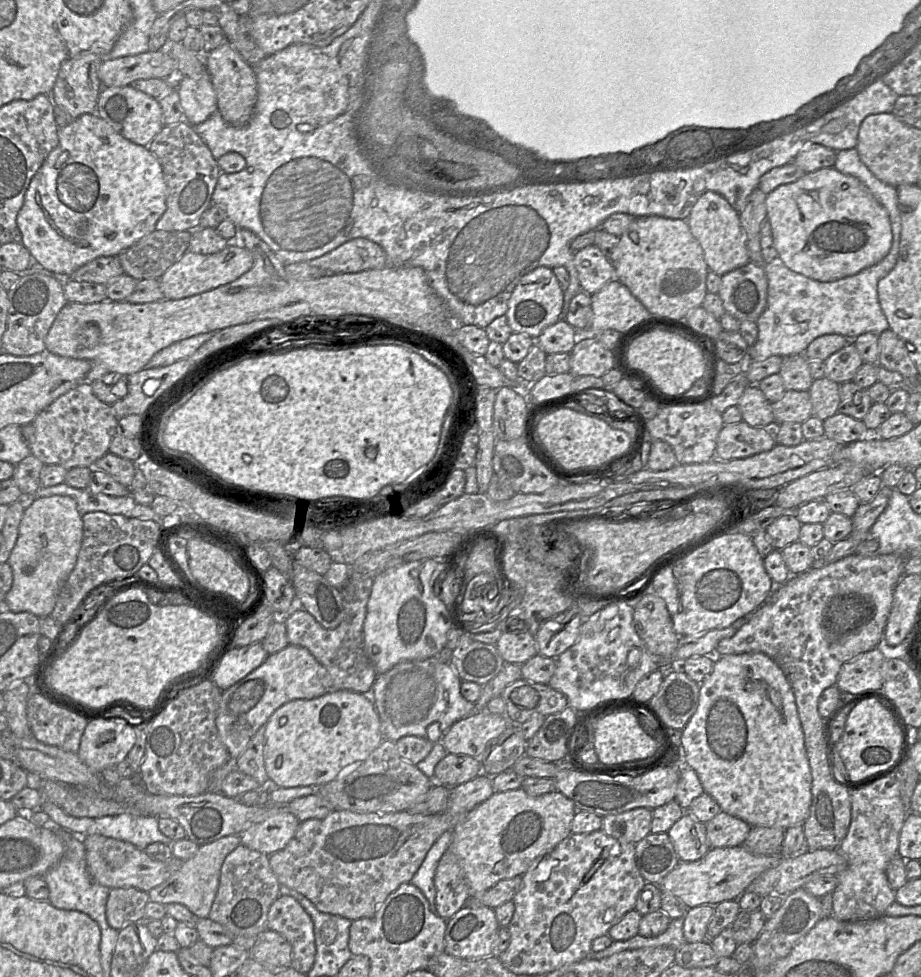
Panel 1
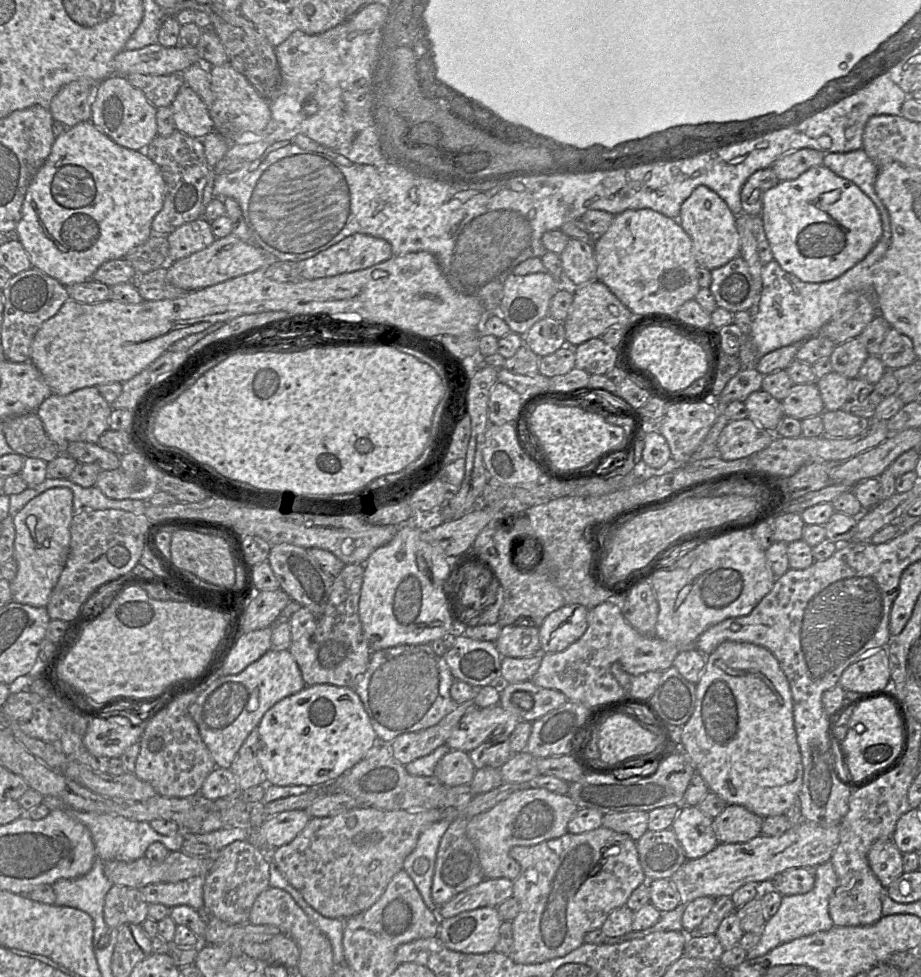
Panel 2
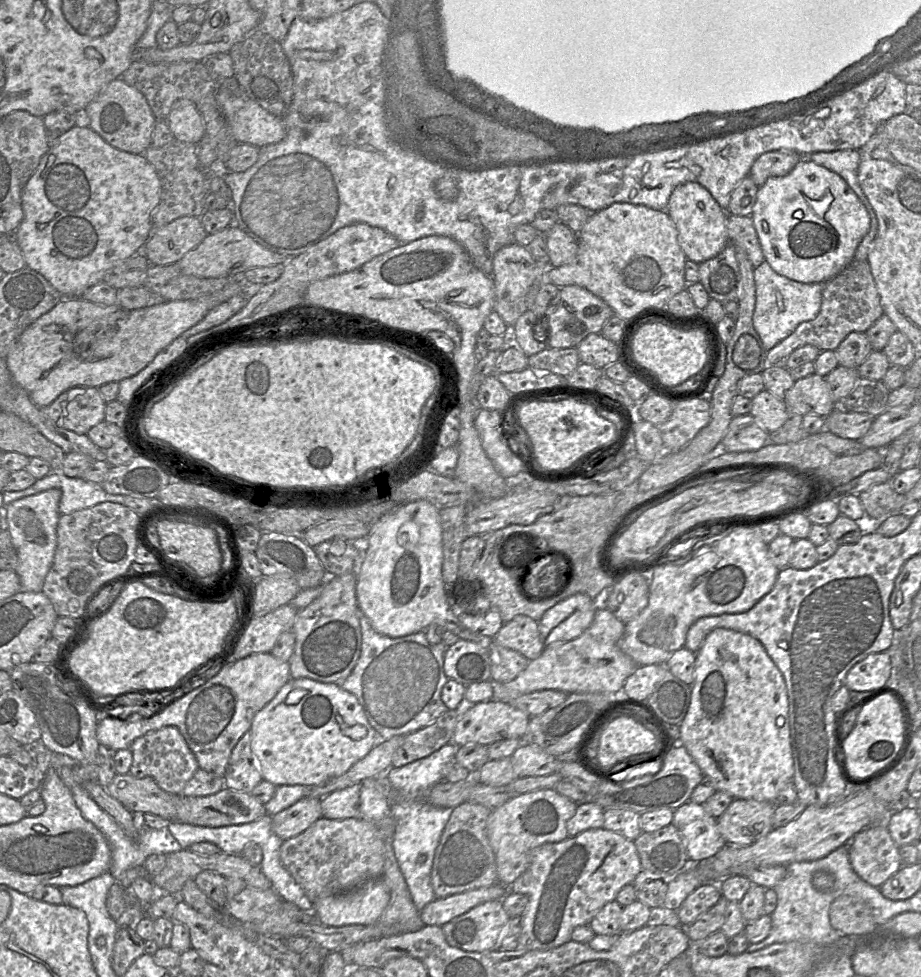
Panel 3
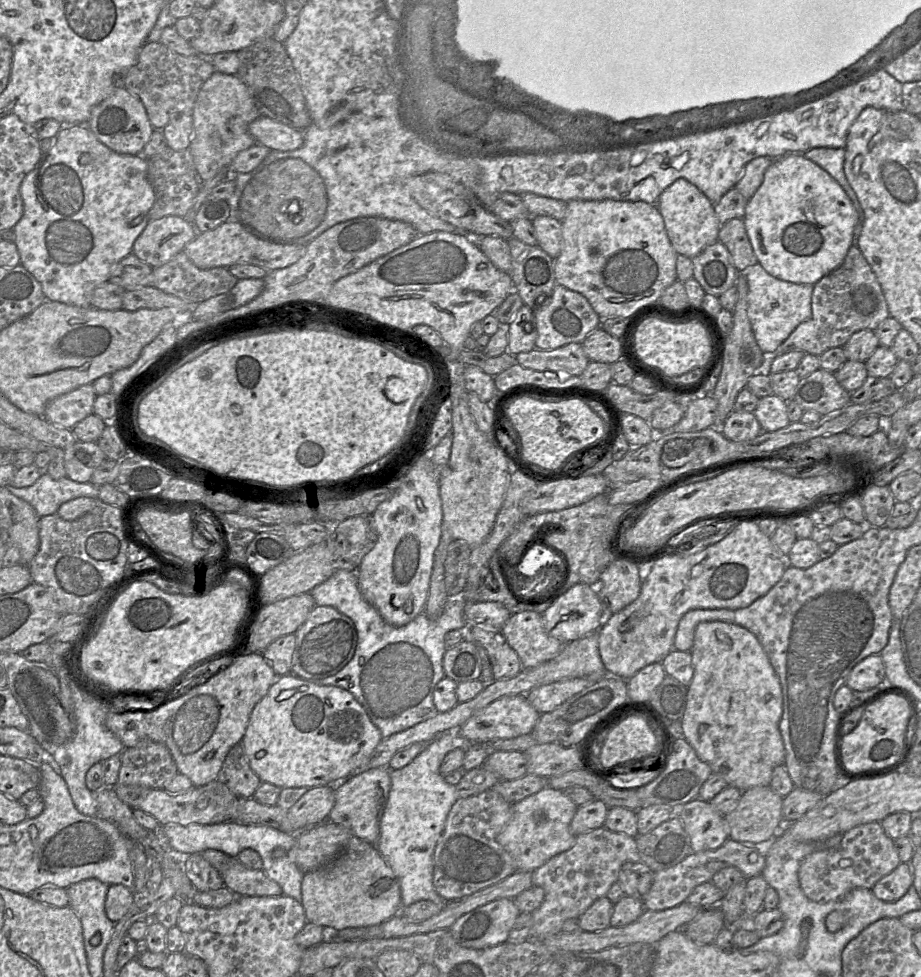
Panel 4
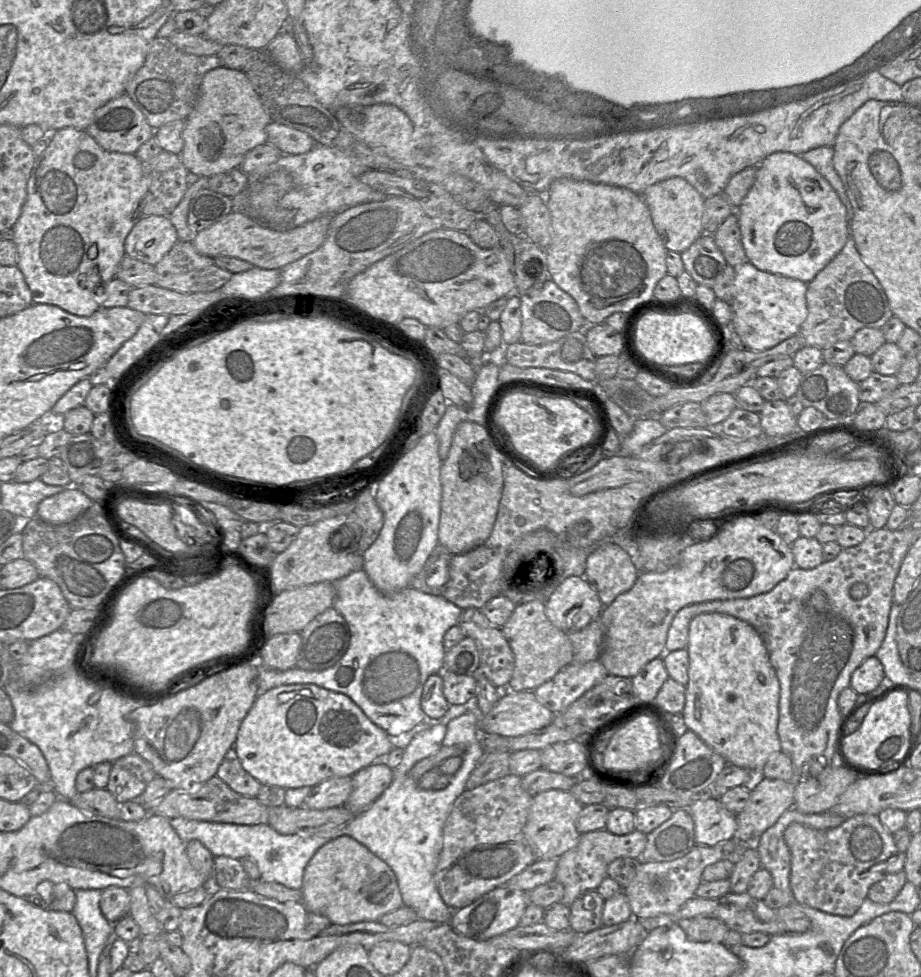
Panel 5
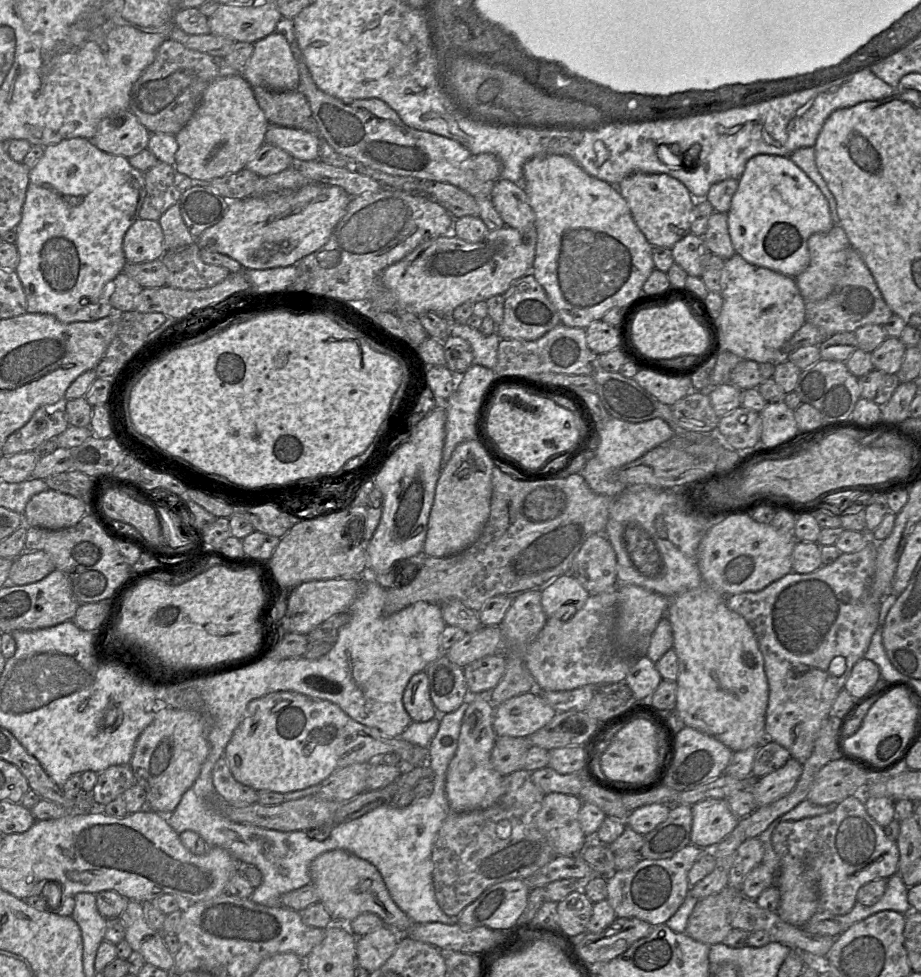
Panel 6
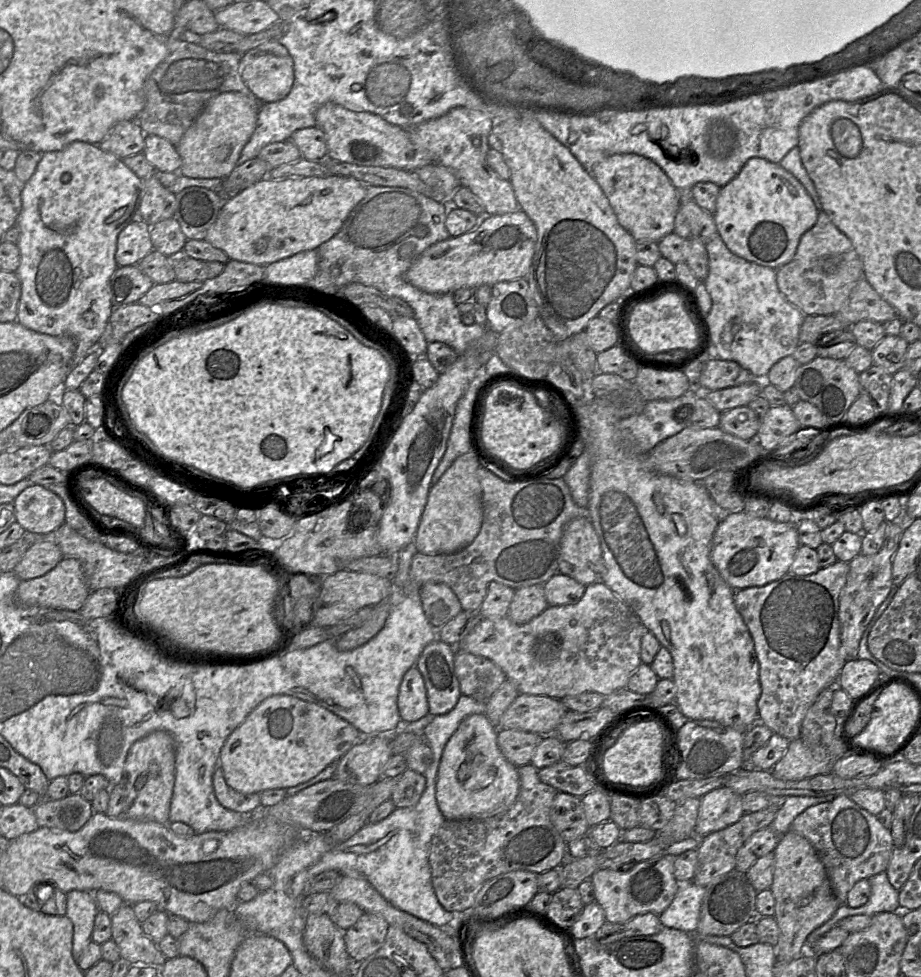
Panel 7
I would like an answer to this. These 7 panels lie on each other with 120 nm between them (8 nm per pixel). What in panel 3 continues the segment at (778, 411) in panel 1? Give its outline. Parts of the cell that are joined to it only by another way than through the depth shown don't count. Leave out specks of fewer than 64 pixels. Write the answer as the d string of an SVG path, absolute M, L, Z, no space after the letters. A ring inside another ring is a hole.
M813 373L796 380L784 402L800 415L814 414L826 418L837 407L825 377Z

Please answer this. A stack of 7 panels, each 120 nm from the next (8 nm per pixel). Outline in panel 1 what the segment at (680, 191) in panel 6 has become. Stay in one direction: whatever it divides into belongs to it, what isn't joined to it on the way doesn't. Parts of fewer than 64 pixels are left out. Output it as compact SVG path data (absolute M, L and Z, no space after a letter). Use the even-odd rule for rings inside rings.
M705 192L693 206L687 222L692 235L703 249L709 271L722 276L750 262L739 213L717 192Z

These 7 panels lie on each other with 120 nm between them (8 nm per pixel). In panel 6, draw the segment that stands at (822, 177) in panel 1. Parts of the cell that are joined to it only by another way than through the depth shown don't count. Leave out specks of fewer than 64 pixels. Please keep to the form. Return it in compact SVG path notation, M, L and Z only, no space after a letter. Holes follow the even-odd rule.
M753 156L738 181L727 212L728 231L736 253L752 265L795 278L810 262L808 238L834 226L826 198L788 156Z

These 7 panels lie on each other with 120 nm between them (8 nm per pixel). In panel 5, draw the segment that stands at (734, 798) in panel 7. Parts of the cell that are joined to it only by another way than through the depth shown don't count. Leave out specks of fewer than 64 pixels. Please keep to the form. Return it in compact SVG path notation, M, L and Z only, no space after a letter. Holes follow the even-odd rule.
M699 798L688 808L695 824L695 842L700 846L714 846L734 838L737 830L735 814L728 811L718 798Z

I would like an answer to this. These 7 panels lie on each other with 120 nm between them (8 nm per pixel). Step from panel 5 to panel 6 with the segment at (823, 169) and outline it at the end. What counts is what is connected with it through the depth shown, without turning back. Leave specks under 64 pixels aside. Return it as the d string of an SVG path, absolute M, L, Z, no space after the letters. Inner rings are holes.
M814 147L799 148L792 152L789 158L818 186L828 202L833 224L840 226L835 198L816 166Z

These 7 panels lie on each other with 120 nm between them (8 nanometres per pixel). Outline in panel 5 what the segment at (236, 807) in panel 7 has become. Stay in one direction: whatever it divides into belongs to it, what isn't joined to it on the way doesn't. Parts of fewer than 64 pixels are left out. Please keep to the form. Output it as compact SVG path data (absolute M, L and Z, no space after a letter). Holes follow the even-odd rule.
M234 748L226 753L216 777L224 781L233 791L250 798L257 798L262 786L242 767Z

